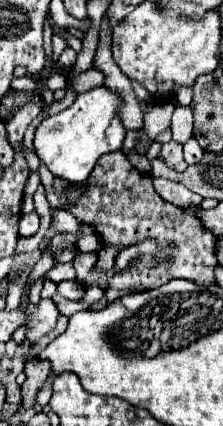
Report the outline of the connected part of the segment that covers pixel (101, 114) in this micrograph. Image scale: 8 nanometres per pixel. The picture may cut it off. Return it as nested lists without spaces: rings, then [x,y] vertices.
[[[105,86],[79,94],[67,110],[45,118],[35,128],[35,138],[33,138],[35,154],[49,168],[53,176],[59,176],[71,184],[85,182],[93,166],[97,164],[99,156],[121,150],[123,146],[125,128],[117,114],[119,106],[121,98],[111,90],[107,90]]]

